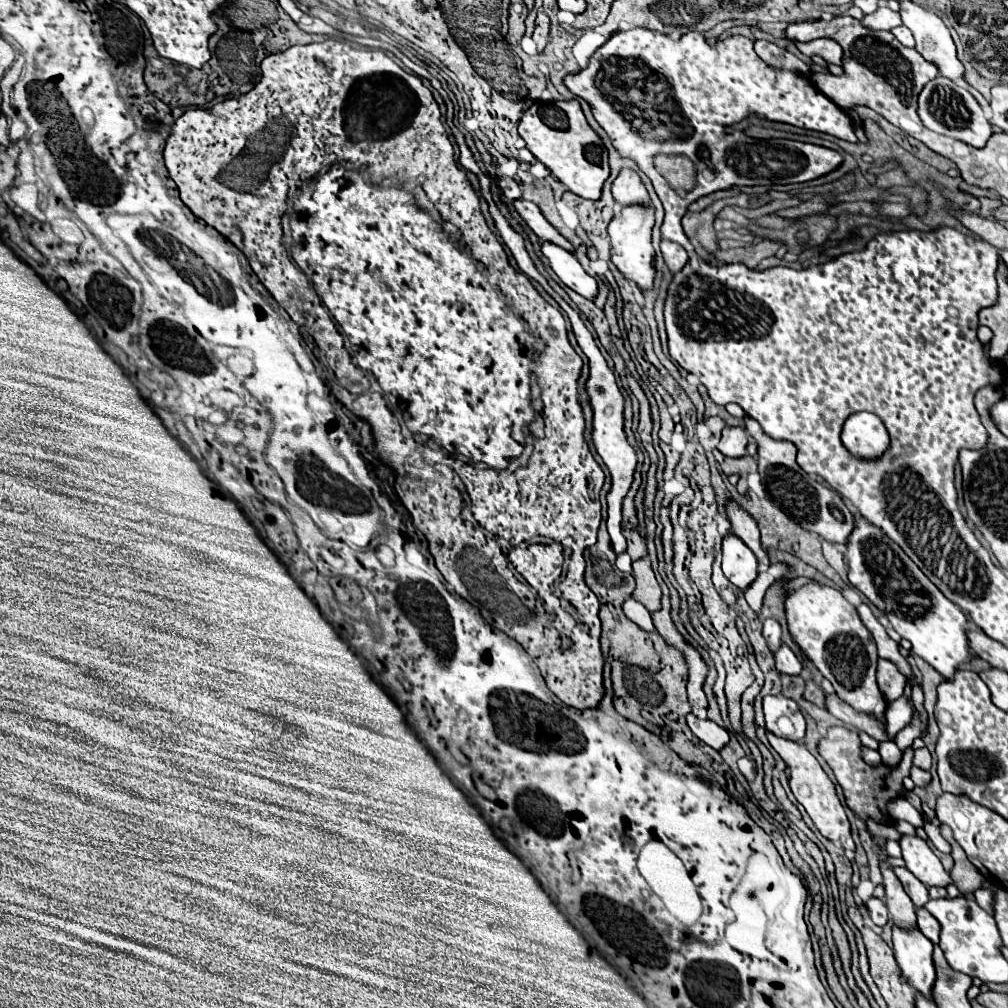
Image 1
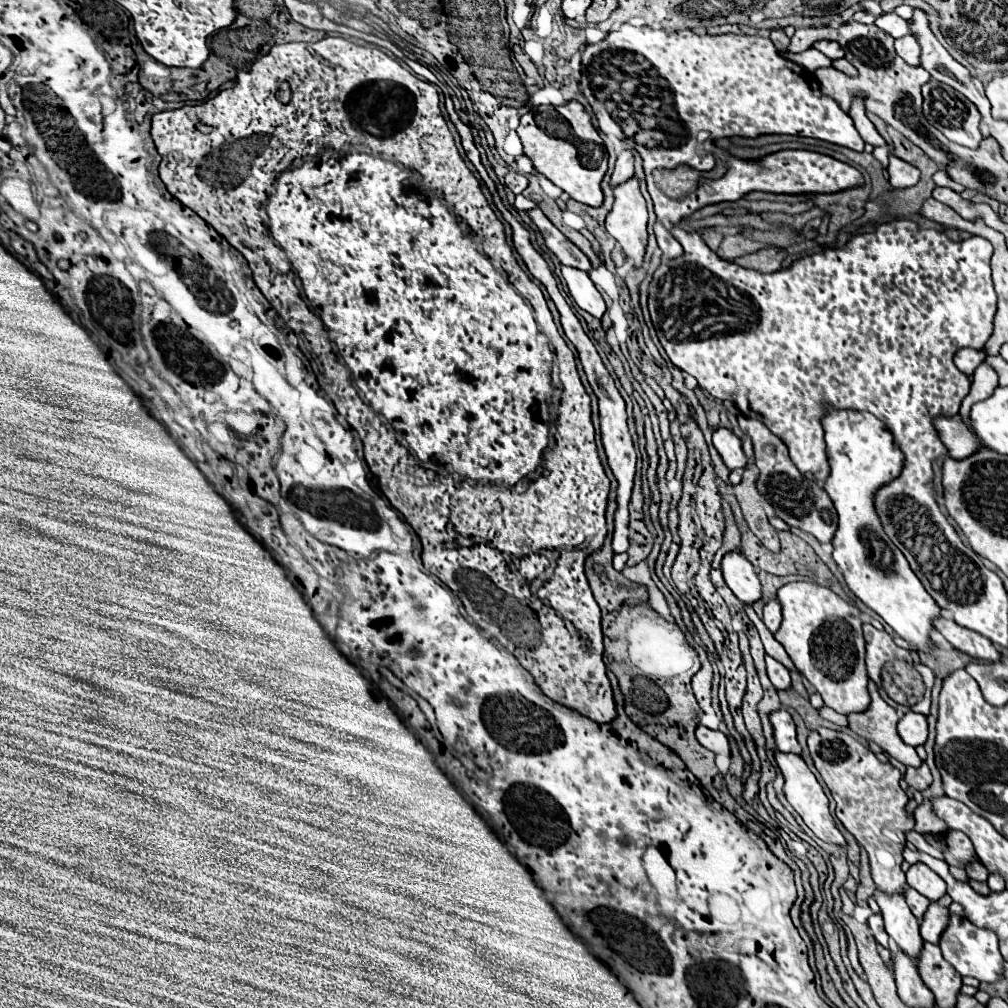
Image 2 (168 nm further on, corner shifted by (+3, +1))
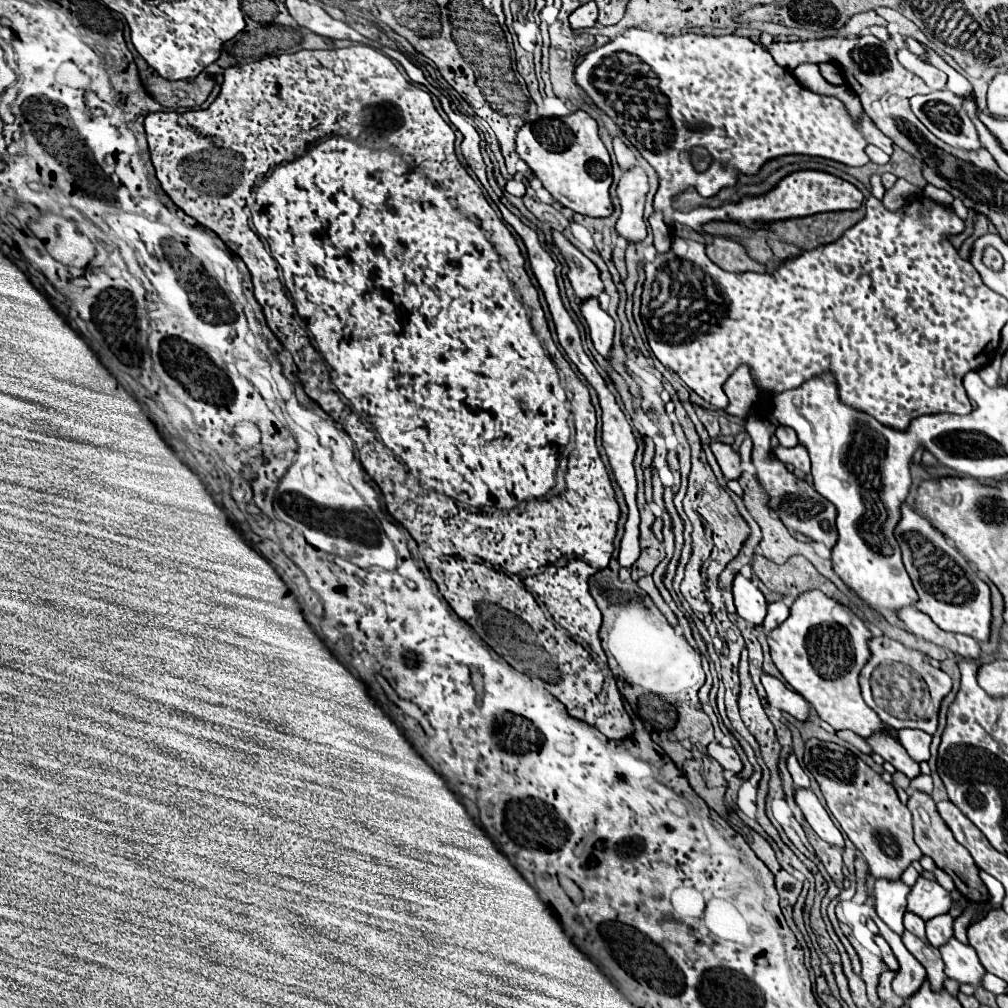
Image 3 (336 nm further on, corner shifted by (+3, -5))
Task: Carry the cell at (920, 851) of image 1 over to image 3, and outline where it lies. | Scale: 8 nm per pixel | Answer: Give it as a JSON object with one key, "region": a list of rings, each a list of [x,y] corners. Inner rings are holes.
{"region":[[[919,876],[917,884],[909,892],[907,910],[927,922],[939,914],[947,914],[951,908],[951,902],[953,900],[947,890],[943,890],[937,882]]]}

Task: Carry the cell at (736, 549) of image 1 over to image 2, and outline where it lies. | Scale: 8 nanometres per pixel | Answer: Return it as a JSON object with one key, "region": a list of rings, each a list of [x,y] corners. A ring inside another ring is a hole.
{"region":[[[727,552],[721,560],[721,570],[727,586],[743,604],[753,604],[761,598],[761,584],[755,568],[741,552]]]}

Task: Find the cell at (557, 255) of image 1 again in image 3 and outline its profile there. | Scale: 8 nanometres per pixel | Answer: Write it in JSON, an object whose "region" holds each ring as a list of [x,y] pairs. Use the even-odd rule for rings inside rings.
{"region":[[[581,302],[581,314],[587,320],[589,336],[593,340],[595,350],[605,358],[611,360],[611,348],[613,348],[613,318],[601,310],[599,302]]]}

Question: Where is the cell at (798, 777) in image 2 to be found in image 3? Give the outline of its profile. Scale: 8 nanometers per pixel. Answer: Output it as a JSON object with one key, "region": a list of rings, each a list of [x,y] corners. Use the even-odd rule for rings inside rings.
{"region":[[[797,790],[795,792],[795,802],[799,804],[799,808],[805,814],[805,820],[811,824],[811,828],[815,830],[815,834],[821,840],[825,840],[825,842],[829,842],[837,848],[845,846],[839,828],[833,824],[829,812],[821,806],[821,802],[817,800],[817,796],[811,790]]]}

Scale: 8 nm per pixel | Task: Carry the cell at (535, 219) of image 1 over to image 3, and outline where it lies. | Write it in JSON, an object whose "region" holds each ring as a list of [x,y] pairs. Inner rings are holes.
{"region":[[[553,232],[553,240],[567,260],[569,280],[579,302],[599,298],[599,294],[603,292],[603,282],[599,278],[597,266],[585,254],[581,254],[561,232]]]}

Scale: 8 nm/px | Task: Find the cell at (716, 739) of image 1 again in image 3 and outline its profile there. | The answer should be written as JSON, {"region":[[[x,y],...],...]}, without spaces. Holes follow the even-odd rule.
{"region":[[[711,742],[707,748],[709,748],[709,756],[715,758],[725,770],[731,770],[731,772],[735,772],[735,774],[741,772],[743,764],[741,764],[739,754],[737,754],[733,748],[725,748],[725,746],[717,744],[717,742]]]}

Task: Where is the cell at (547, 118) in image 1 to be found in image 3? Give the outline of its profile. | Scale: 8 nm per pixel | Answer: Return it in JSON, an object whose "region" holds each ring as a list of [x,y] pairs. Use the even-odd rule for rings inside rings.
{"region":[[[583,110],[563,118],[527,122],[517,134],[517,154],[529,164],[543,188],[565,208],[591,218],[611,216],[611,160],[597,134],[597,122]]]}

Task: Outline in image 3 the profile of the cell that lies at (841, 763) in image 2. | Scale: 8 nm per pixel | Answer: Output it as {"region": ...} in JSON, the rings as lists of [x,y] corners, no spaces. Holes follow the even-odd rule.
{"region":[[[811,738],[805,742],[805,768],[817,780],[831,816],[855,844],[869,864],[873,878],[901,878],[903,870],[923,854],[913,842],[909,808],[897,798],[897,792],[861,758],[839,744]]]}

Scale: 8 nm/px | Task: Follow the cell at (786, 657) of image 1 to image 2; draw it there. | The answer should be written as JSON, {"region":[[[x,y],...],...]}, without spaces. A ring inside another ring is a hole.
{"region":[[[765,656],[765,662],[767,662],[767,674],[769,674],[773,686],[775,686],[777,690],[789,688],[789,686],[791,686],[789,670],[787,670],[781,662],[777,662],[775,658],[771,658],[771,656]]]}

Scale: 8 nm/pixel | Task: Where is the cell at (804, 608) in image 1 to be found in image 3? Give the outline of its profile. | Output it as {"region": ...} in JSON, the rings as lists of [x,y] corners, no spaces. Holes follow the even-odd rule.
{"region":[[[819,590],[801,594],[791,606],[789,618],[767,634],[773,664],[787,684],[817,710],[821,720],[835,730],[853,730],[861,738],[871,738],[879,732],[889,732],[897,738],[897,730],[881,722],[861,696],[859,672],[871,656],[867,646],[871,638],[873,634],[861,618]]]}

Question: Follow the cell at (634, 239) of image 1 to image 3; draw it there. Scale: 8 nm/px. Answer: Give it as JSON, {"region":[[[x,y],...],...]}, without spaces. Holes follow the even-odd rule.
{"region":[[[633,166],[623,172],[617,194],[621,200],[621,216],[617,220],[617,232],[629,242],[639,242],[647,236],[643,222],[643,204],[649,192],[647,174],[641,166]]]}

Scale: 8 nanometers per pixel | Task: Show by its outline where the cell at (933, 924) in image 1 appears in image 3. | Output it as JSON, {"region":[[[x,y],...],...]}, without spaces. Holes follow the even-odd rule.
{"region":[[[949,914],[937,916],[927,922],[927,940],[931,946],[939,948],[953,936],[953,918]]]}

